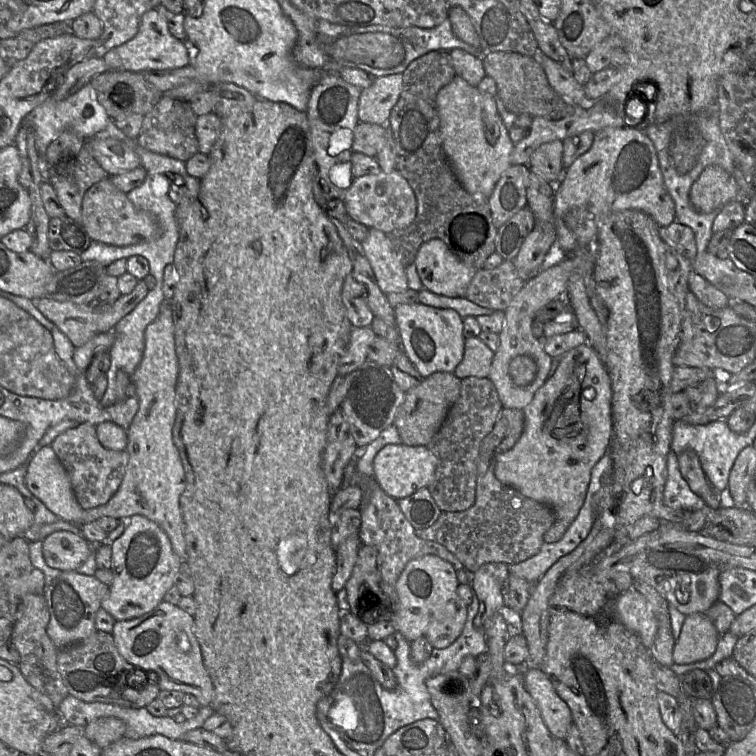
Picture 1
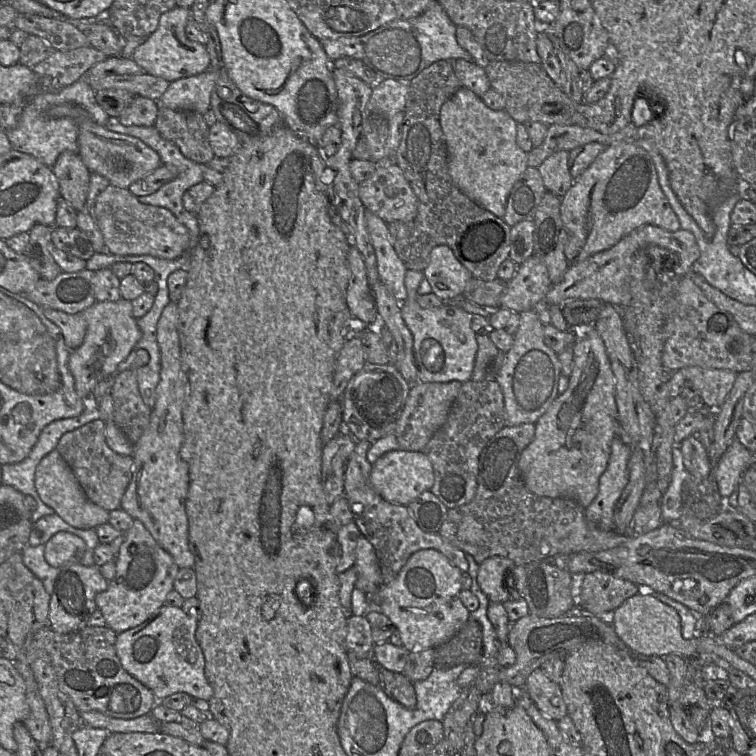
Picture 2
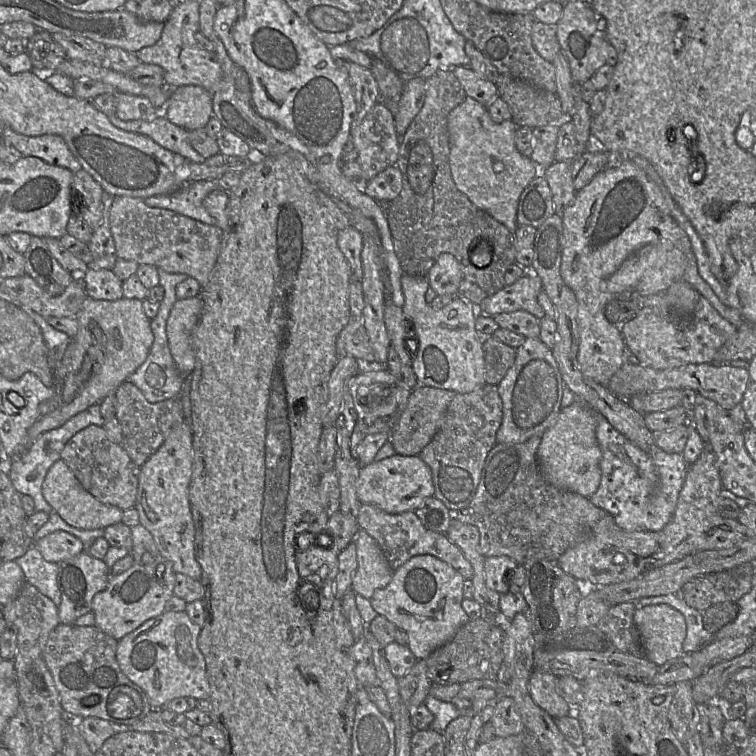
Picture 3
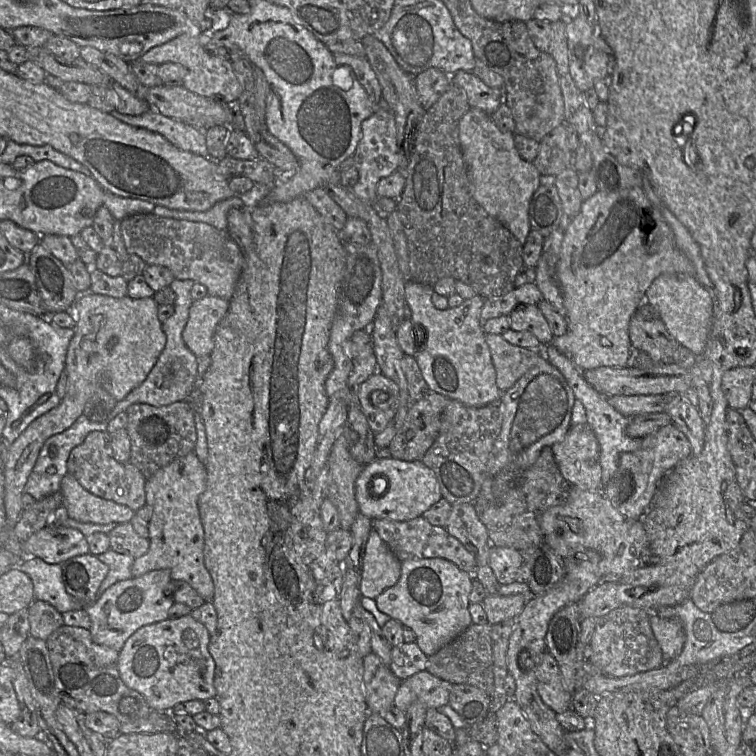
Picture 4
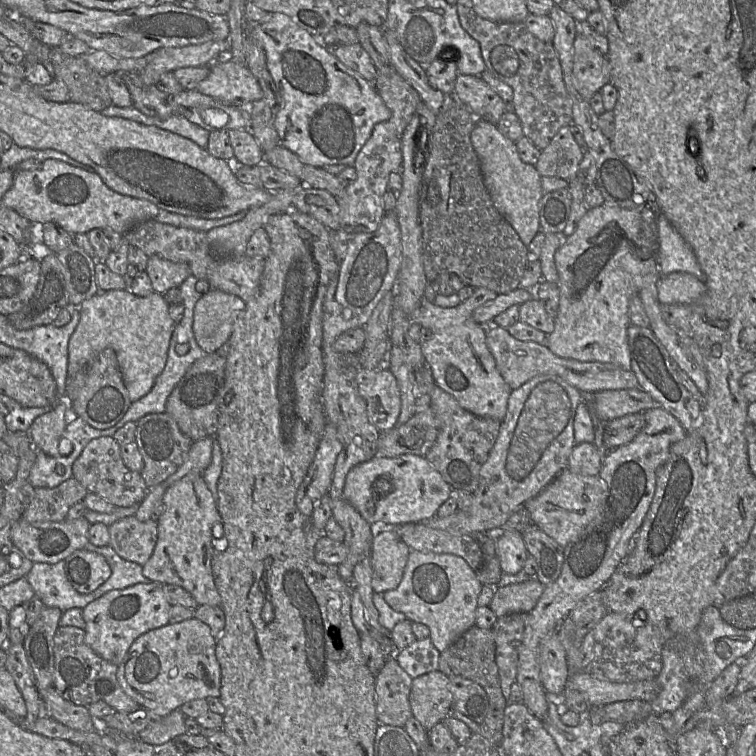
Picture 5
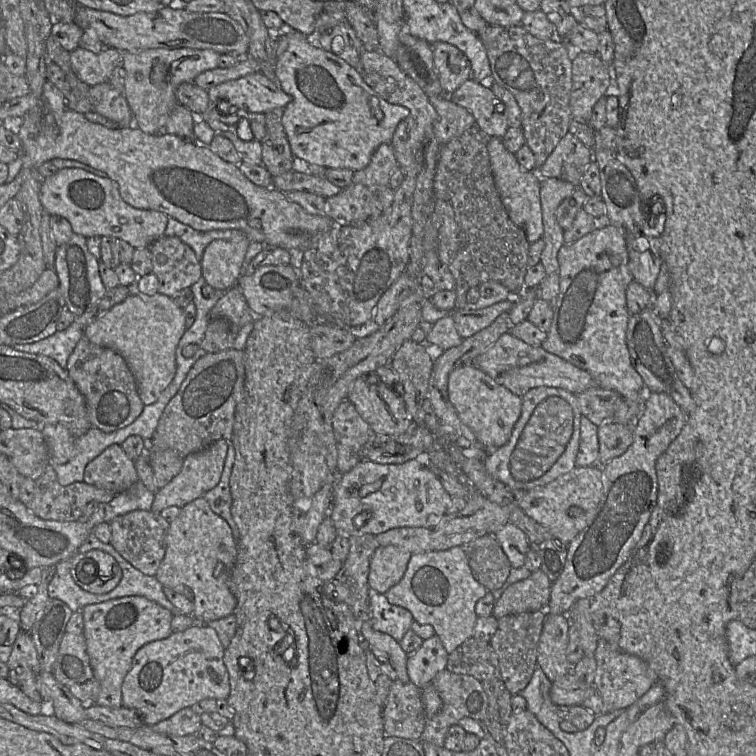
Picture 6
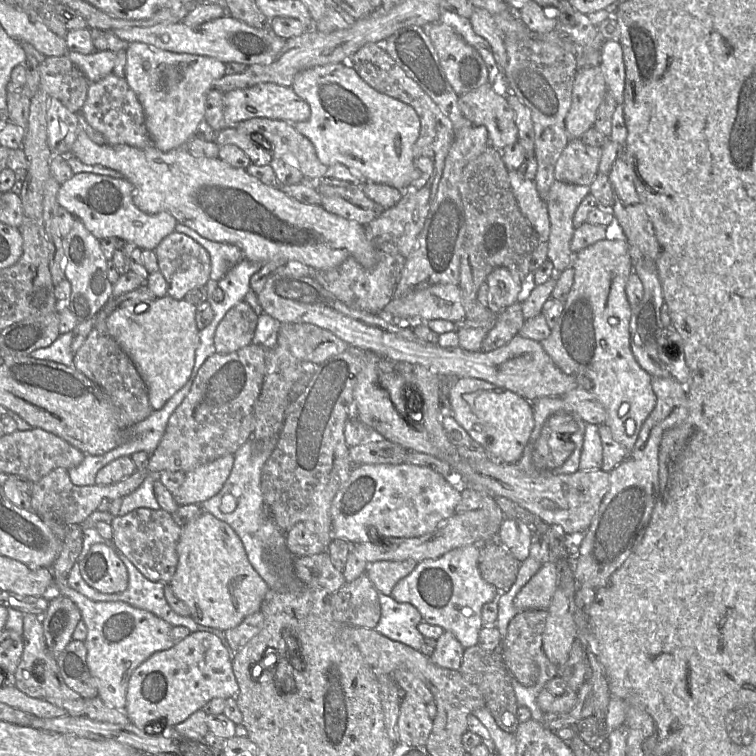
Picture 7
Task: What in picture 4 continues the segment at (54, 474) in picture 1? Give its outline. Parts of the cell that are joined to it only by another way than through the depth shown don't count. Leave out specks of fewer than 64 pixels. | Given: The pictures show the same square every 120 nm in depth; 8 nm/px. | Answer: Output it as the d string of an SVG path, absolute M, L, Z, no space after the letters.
M69 472L63 477L59 492L69 518L81 523L121 524L130 522L135 515L125 505L90 493Z

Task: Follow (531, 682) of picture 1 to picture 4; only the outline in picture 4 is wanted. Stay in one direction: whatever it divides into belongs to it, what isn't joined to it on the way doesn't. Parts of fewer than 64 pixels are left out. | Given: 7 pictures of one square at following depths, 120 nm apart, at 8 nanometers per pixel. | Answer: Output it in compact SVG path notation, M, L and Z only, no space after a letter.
M548 651L538 665L537 690L543 702L556 714L572 709L572 695L564 689L558 663Z

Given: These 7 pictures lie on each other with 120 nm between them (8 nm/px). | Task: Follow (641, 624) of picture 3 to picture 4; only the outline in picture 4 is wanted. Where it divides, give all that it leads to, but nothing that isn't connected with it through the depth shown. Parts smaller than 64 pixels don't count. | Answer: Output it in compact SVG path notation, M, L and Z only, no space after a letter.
M655 612L650 613L649 622L661 648L664 664L676 659L681 653L686 639L681 622L661 618Z

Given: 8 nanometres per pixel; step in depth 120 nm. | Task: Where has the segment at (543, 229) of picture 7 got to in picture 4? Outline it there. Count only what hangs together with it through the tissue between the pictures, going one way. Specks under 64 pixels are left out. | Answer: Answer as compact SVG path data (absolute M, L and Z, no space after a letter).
M471 107L461 118L459 139L473 198L523 245L531 231L529 203L541 185L539 171L532 162L519 155L514 144L514 133L499 129L491 117L480 109Z

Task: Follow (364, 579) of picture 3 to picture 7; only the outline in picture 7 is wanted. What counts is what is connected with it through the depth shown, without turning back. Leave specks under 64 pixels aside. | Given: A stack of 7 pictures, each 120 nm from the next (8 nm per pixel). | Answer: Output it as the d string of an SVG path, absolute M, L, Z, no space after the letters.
M414 560L376 561L367 565L366 573L378 592L390 595L398 581L409 575L416 565Z

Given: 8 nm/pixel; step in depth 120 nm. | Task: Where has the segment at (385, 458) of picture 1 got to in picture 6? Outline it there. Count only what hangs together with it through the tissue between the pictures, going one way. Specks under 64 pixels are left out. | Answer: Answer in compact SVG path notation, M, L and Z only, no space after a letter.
M424 458L412 459L402 464L379 464L363 459L349 472L338 476L333 492L330 518L338 534L375 536L394 528L431 526L447 514L451 502L451 495Z

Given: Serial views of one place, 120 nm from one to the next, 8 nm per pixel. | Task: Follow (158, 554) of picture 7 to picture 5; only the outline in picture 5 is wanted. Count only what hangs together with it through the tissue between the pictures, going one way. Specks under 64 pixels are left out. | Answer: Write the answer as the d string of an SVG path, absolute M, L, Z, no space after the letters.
M135 516L120 519L109 526L110 546L125 560L143 566L152 556L158 539L158 523L139 521Z

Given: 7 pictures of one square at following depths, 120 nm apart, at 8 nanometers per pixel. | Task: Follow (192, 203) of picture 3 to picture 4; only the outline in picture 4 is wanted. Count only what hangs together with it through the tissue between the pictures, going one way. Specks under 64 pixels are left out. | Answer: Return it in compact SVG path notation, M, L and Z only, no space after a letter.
M240 196L220 201L205 212L172 210L156 205L153 213L160 217L173 218L177 220L188 220L191 222L202 222L209 224L219 230L227 231L227 214L231 209L241 209L245 203Z

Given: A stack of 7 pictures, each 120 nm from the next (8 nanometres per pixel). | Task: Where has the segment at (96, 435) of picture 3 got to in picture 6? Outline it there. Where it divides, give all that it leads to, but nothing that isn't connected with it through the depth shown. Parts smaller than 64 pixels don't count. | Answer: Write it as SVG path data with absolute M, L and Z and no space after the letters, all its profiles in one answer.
M112 444L87 464L83 481L120 494L140 479L134 461L127 456L121 445Z

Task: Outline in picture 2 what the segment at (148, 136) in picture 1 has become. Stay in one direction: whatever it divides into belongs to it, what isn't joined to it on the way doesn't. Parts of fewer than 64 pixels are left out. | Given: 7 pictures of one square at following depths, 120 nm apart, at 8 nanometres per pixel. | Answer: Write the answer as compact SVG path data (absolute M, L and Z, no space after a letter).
M160 106L153 126L162 138L174 143L186 158L206 165L215 157L209 143L209 127L201 114Z

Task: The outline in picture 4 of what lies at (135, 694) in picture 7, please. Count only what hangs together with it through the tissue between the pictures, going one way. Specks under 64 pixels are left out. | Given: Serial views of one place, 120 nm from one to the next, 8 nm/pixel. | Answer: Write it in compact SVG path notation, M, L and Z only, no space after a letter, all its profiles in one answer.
M191 615L145 625L132 634L119 652L118 666L123 682L141 693L152 710L172 711L174 706L191 700L206 700L216 696L215 661L209 651L210 634Z

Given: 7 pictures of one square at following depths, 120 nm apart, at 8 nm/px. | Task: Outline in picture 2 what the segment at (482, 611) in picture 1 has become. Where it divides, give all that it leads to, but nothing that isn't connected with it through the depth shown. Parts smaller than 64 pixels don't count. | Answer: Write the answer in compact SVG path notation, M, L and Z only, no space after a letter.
M493 556L483 561L479 567L477 581L490 602L505 603L510 598L510 575L516 564L509 558Z

